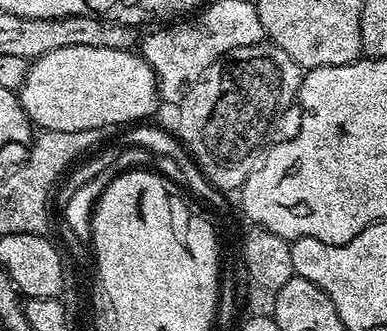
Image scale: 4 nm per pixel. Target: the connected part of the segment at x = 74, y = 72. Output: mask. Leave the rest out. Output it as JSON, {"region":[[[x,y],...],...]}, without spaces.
{"region":[[[70,47],[57,49],[53,53],[45,53],[30,64],[27,80],[19,88],[17,94],[19,103],[25,109],[27,116],[45,131],[53,129],[80,131],[94,127],[110,129],[114,123],[131,125],[136,121],[146,120],[146,115],[153,114],[155,106],[161,103],[155,70],[147,64],[142,54],[134,50],[118,51],[92,47]]]}

